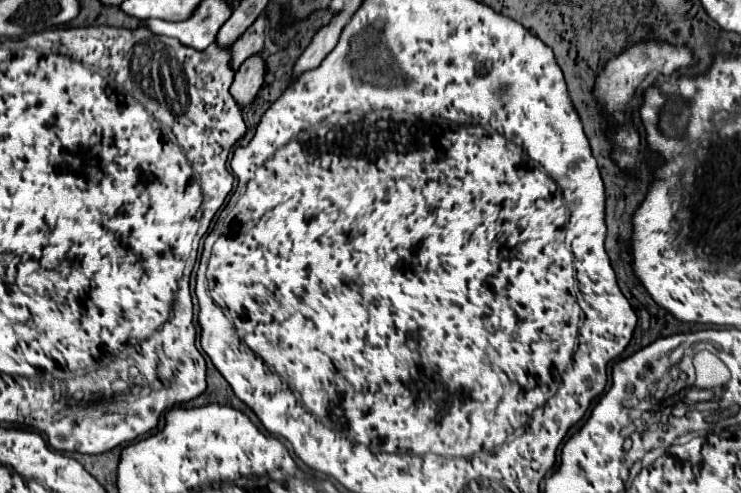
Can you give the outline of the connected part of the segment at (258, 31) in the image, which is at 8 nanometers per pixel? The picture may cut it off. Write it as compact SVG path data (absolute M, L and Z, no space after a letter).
M259 17L235 43L233 43L233 69L237 71L241 63L263 49L265 39L265 19Z

